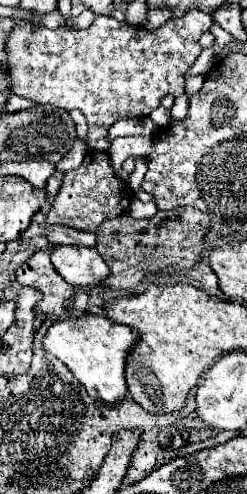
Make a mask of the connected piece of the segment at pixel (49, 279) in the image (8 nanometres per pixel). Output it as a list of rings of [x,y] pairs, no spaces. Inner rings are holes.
[[[52,245],[44,251],[38,251],[16,273],[16,277],[22,285],[30,285],[44,293],[42,301],[36,305],[36,311],[40,311],[44,317],[66,313],[68,301],[74,293],[74,287],[70,283],[66,283],[62,279],[62,275],[56,273],[56,269],[50,261],[50,249],[52,249]]]

